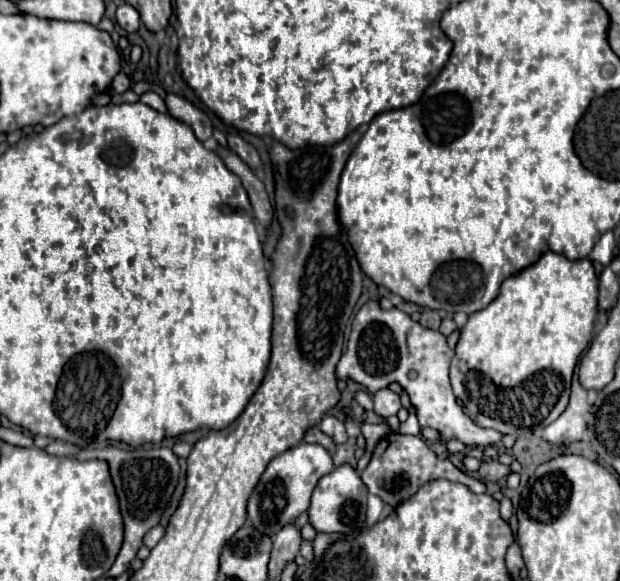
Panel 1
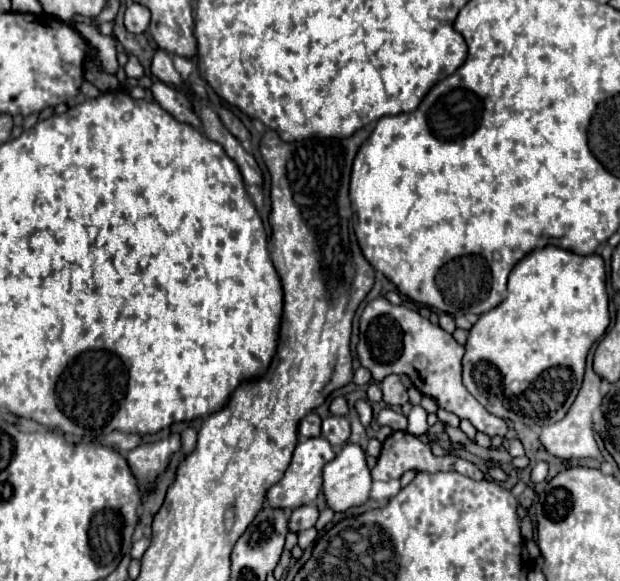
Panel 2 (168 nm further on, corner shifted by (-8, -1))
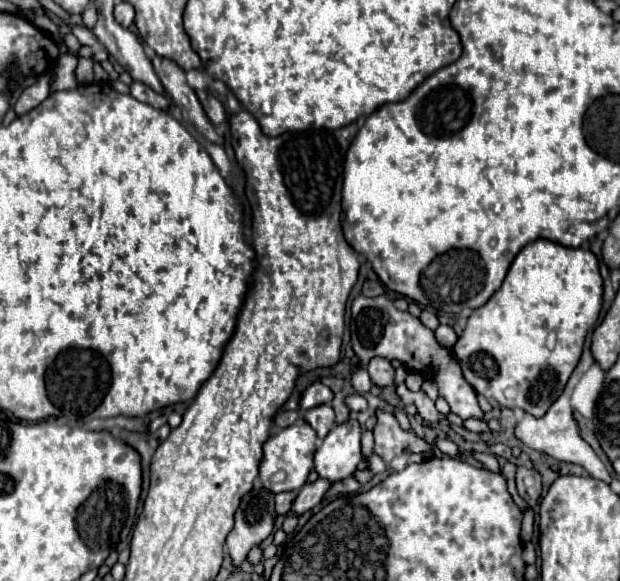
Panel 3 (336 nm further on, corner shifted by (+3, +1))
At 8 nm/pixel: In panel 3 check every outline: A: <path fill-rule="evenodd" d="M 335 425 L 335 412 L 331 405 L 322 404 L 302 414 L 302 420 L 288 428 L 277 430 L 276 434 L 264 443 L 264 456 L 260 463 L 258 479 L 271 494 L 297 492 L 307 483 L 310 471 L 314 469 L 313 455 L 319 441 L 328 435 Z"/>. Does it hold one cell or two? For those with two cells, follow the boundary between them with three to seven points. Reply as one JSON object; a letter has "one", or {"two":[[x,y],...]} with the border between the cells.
{"A":{"two":[[302,420],[310,426],[319,440]]}}

